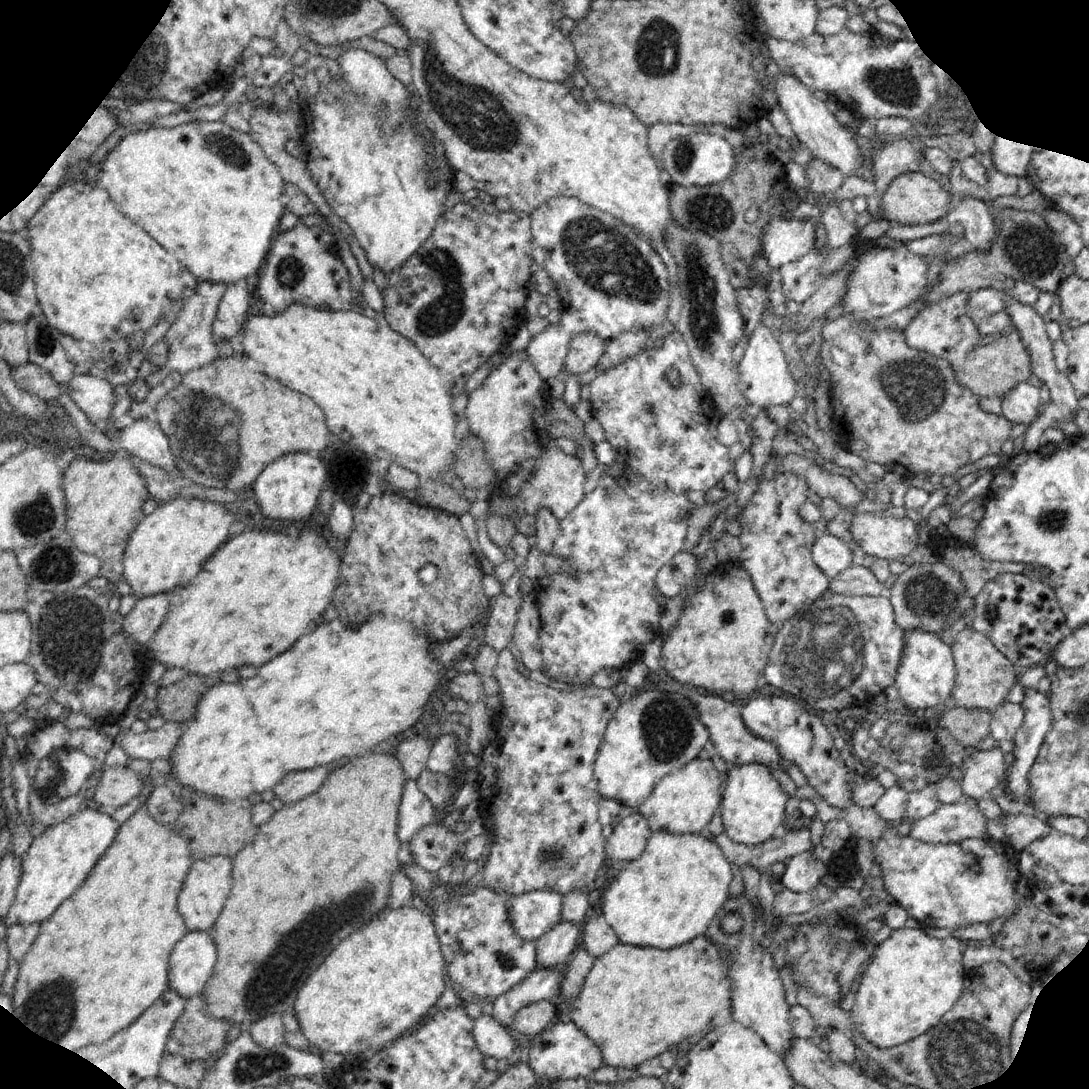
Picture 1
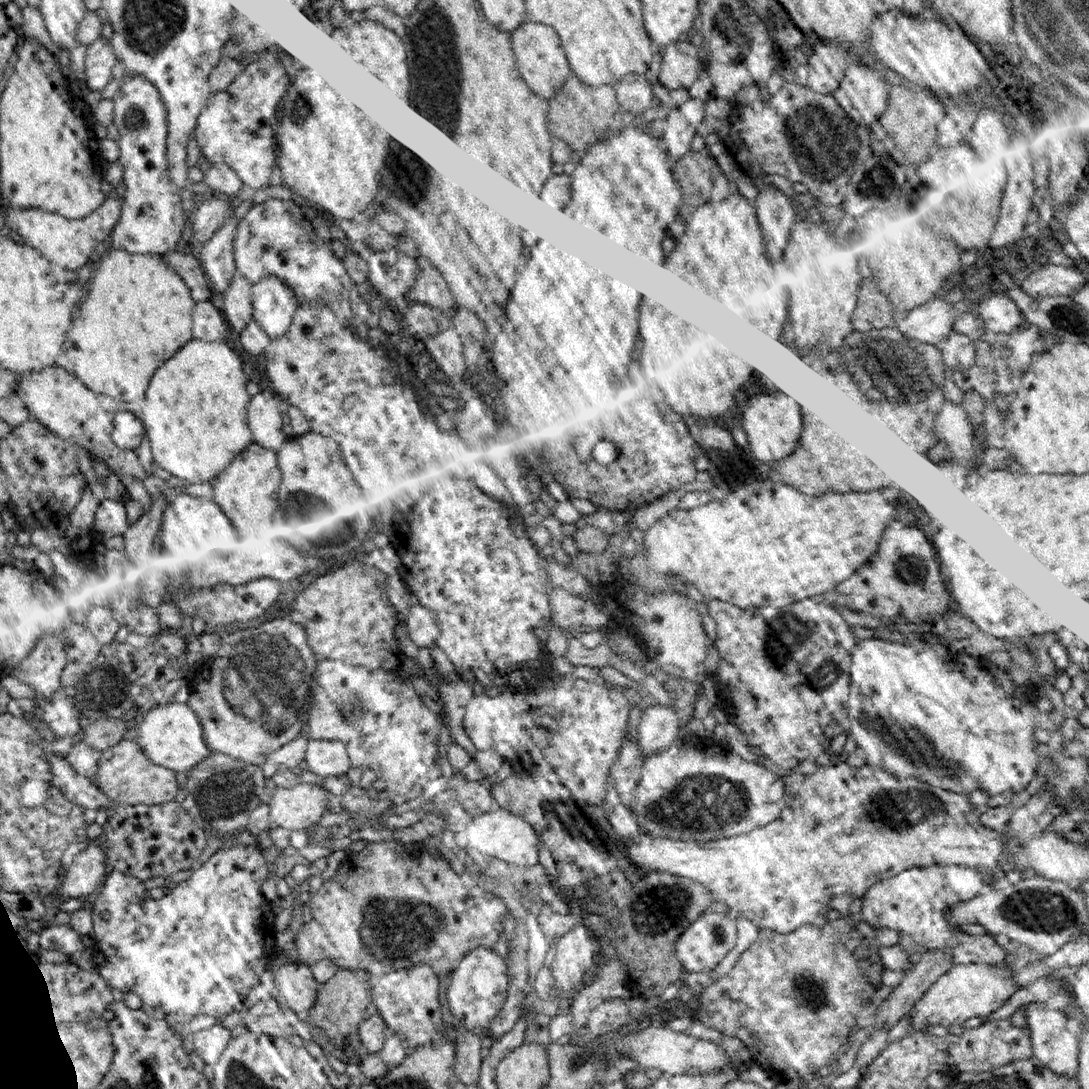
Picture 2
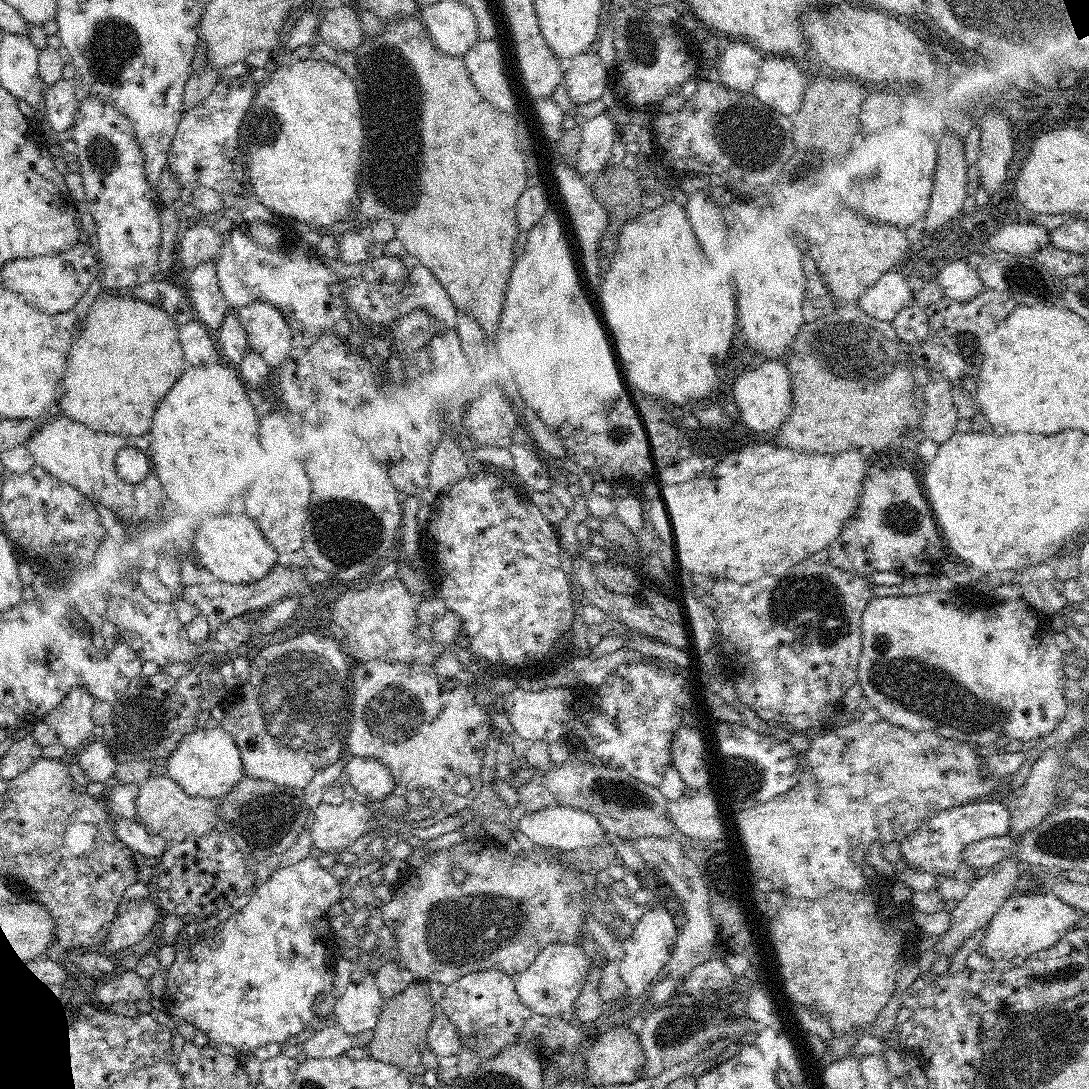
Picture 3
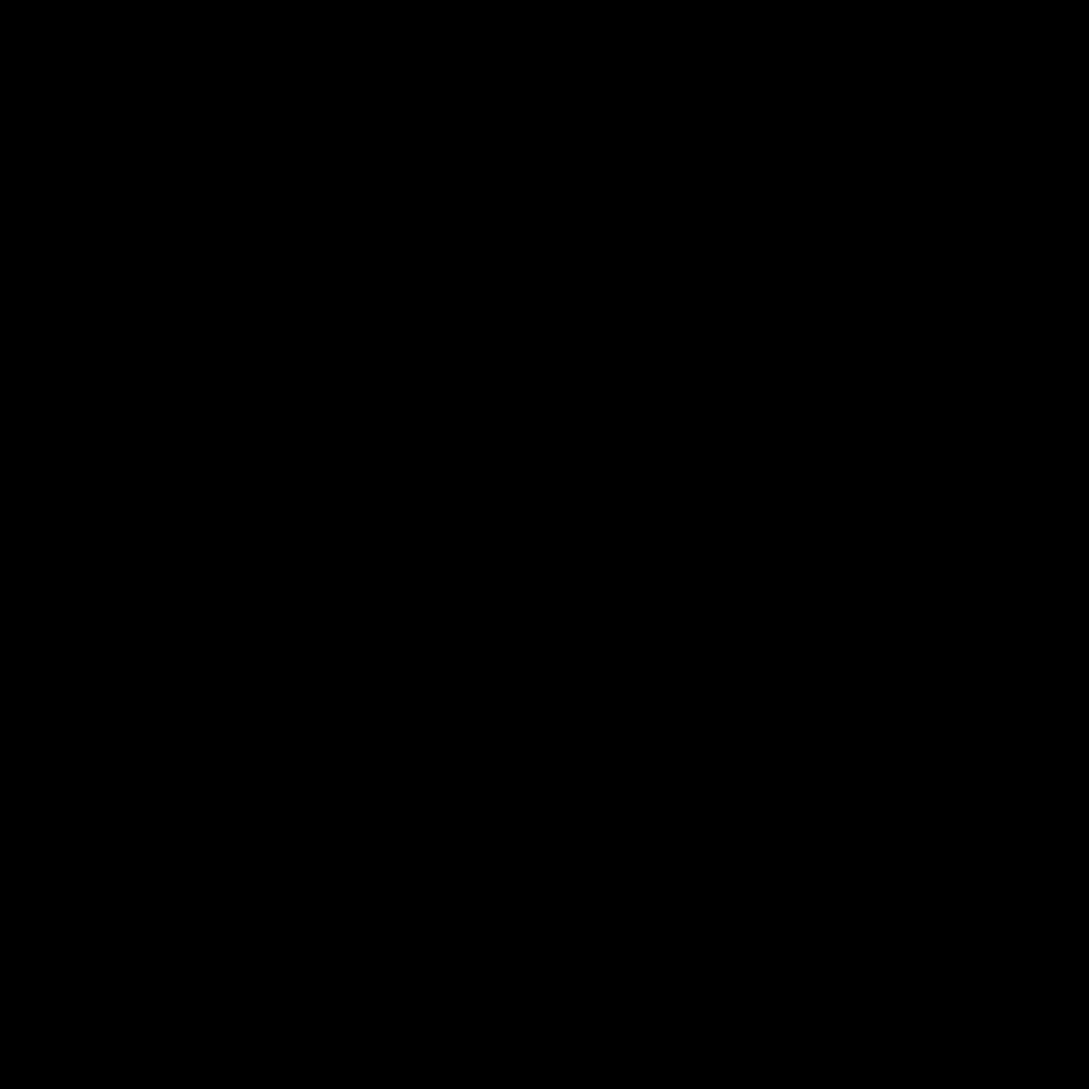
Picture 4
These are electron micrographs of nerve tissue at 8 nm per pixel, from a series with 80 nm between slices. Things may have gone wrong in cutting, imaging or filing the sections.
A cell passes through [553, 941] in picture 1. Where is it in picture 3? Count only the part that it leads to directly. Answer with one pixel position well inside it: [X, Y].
[233, 339]

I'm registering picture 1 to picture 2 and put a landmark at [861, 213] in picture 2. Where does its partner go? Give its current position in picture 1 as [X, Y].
[96, 553]

